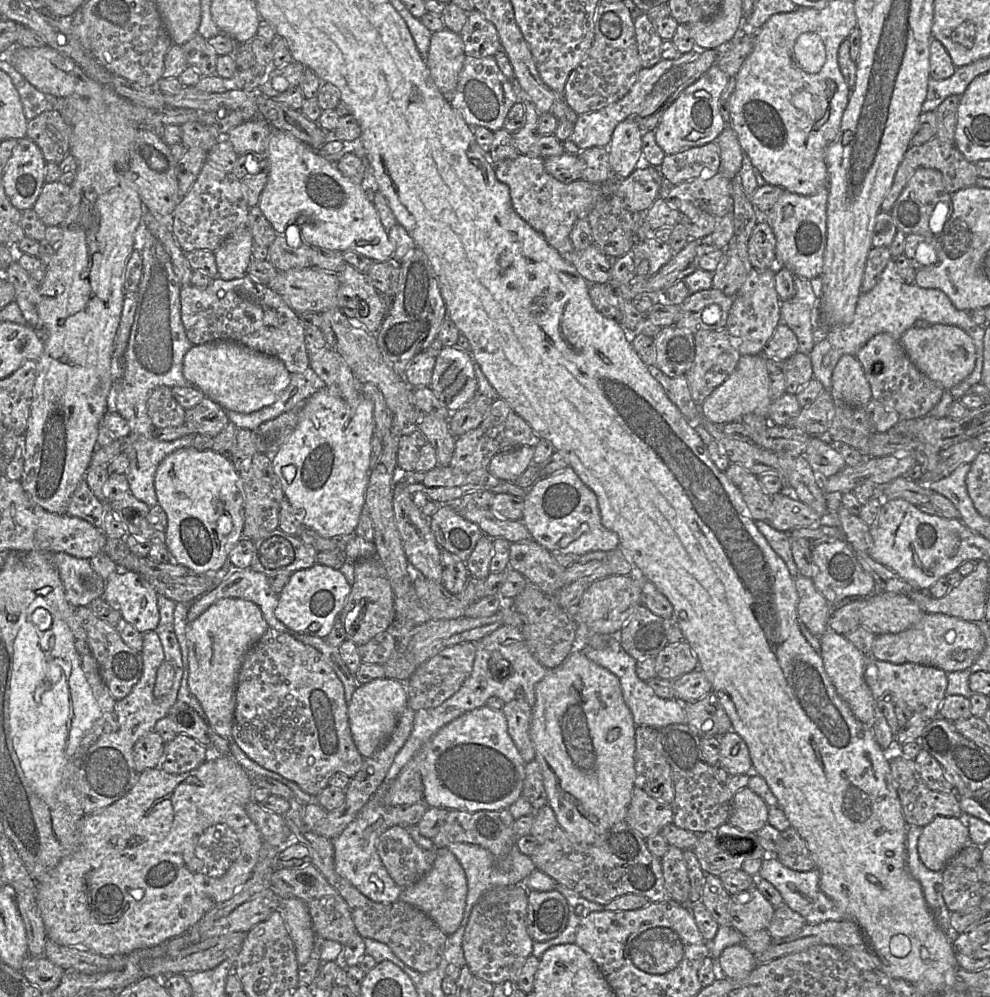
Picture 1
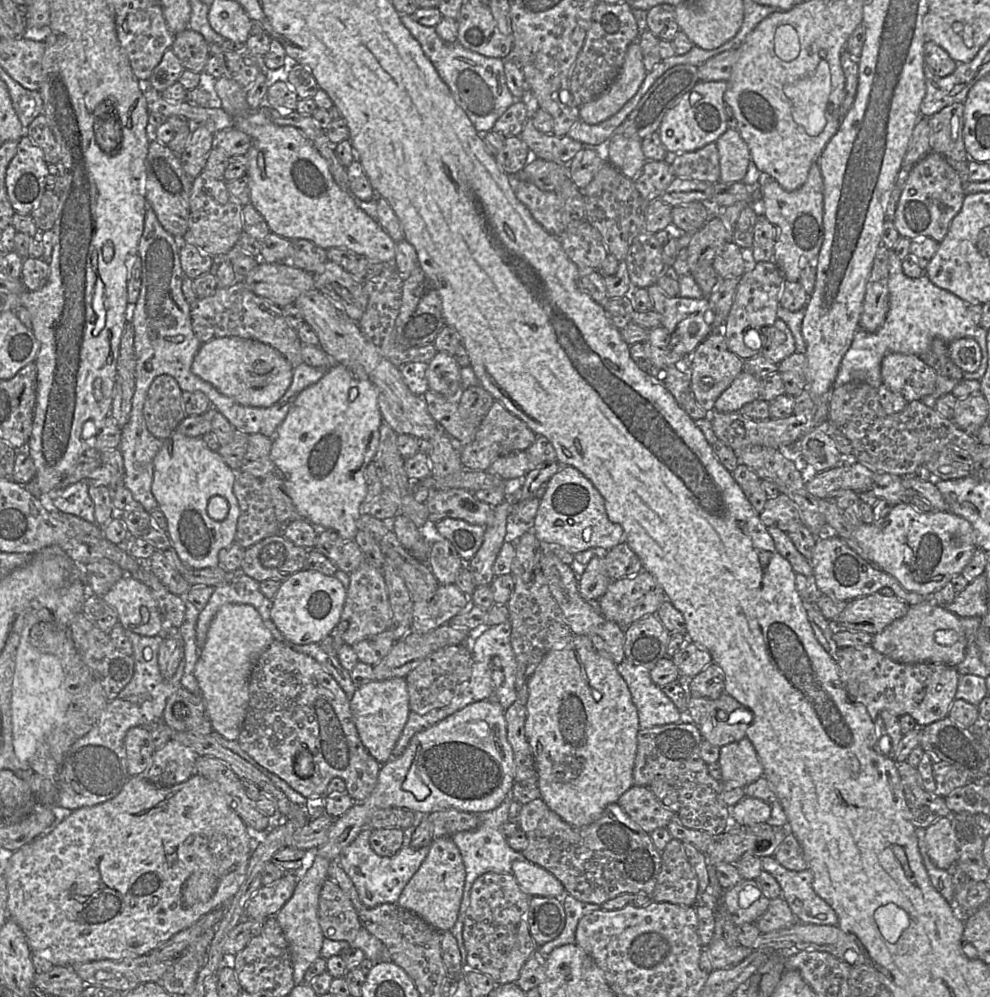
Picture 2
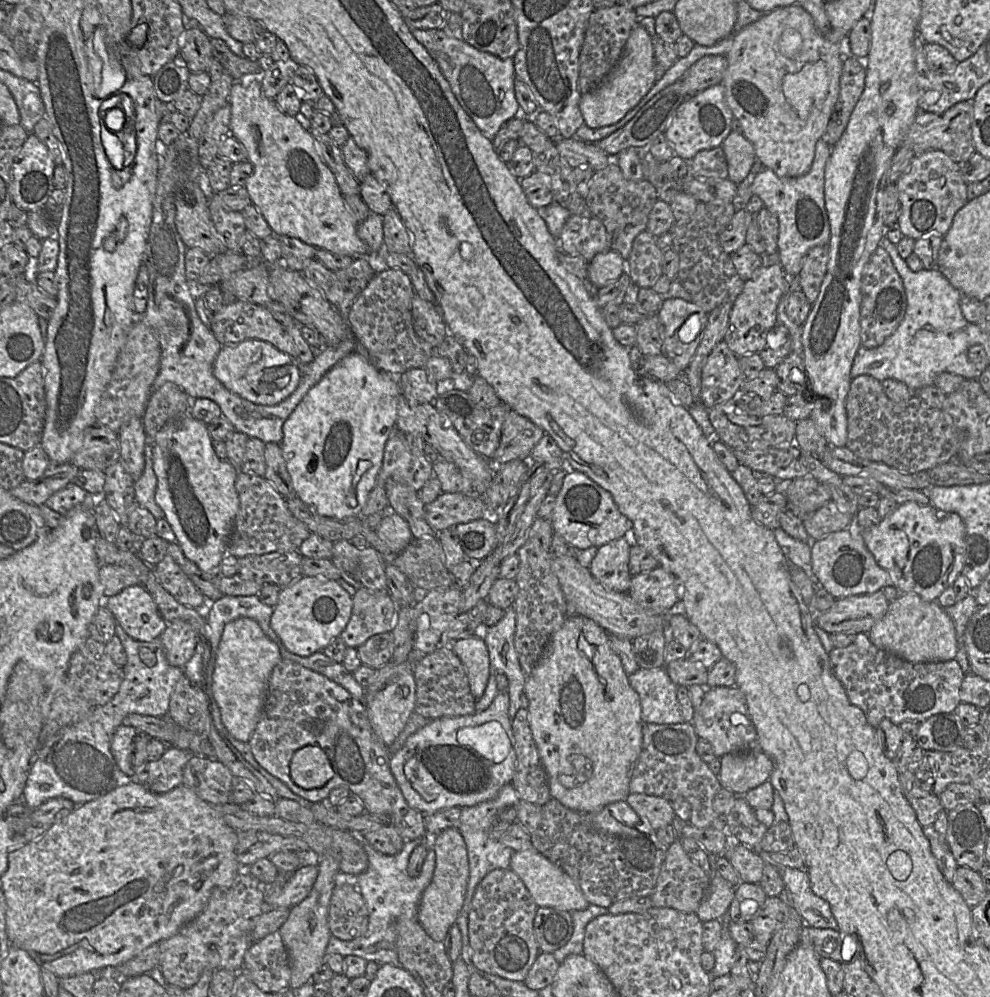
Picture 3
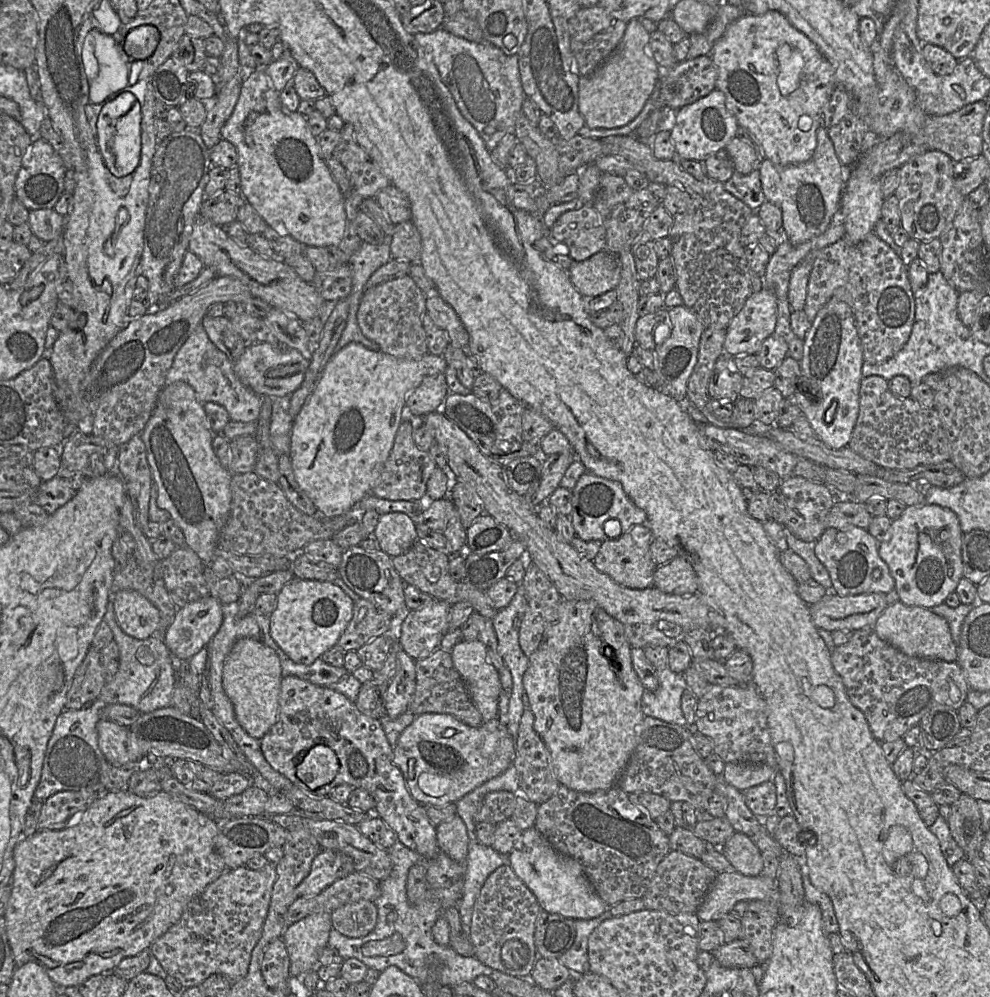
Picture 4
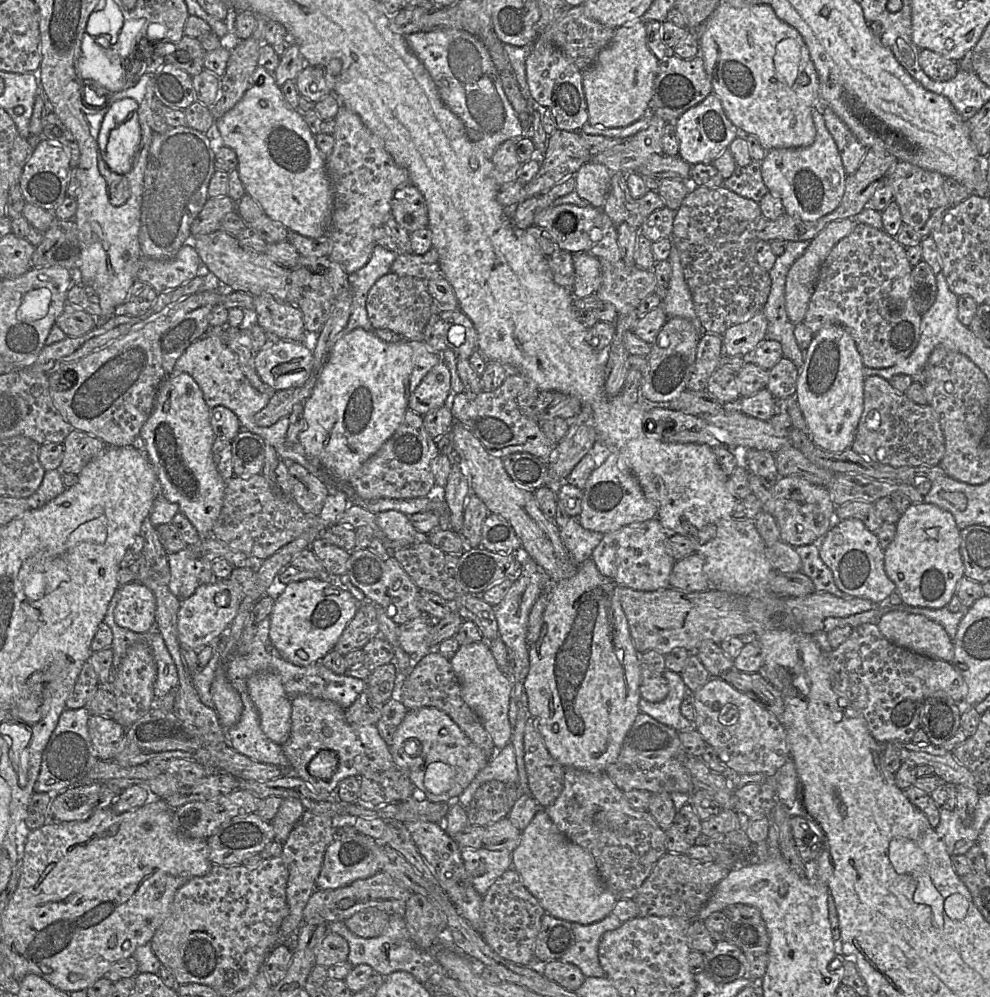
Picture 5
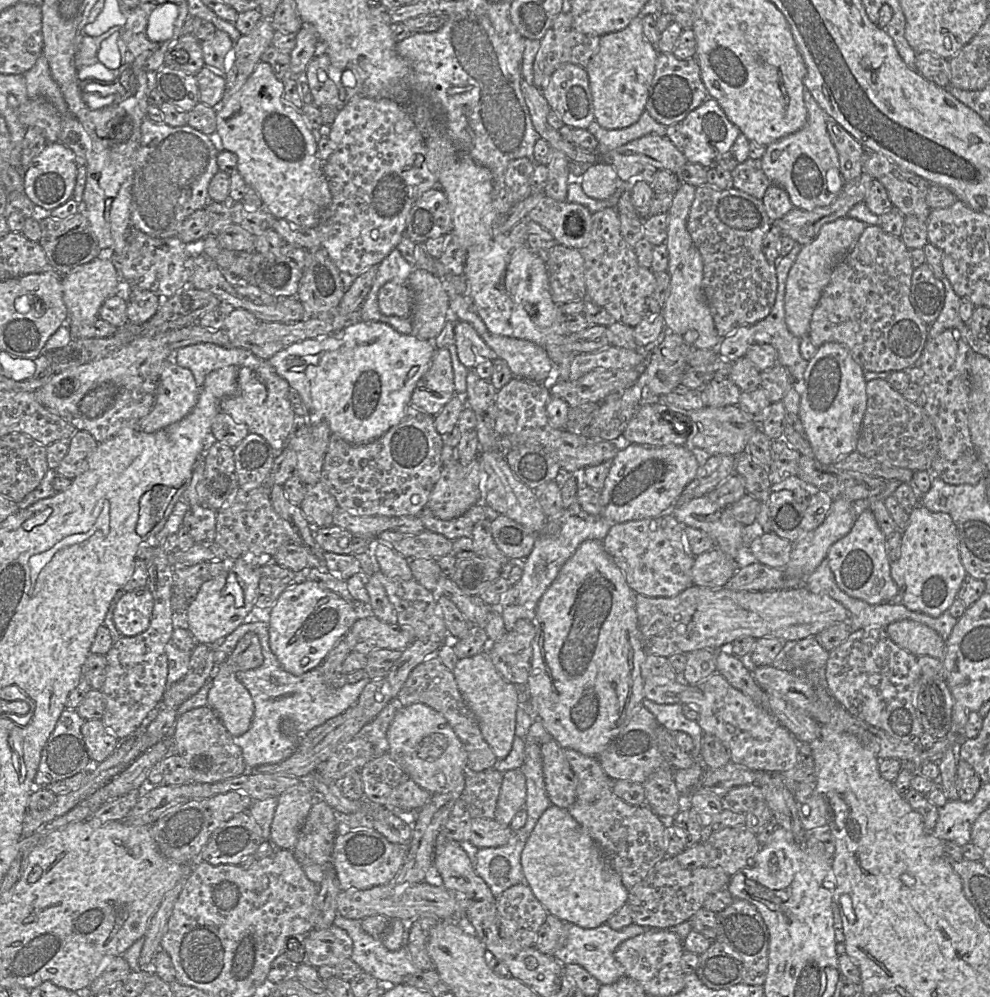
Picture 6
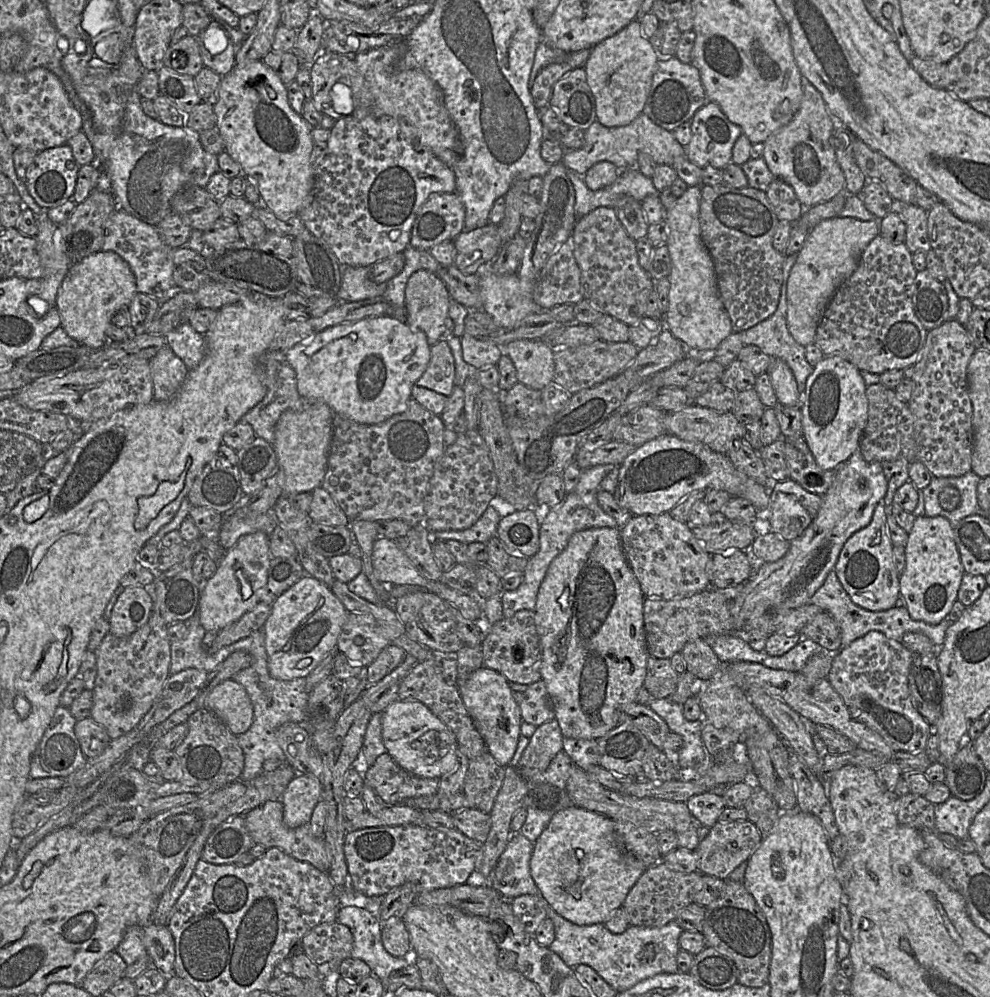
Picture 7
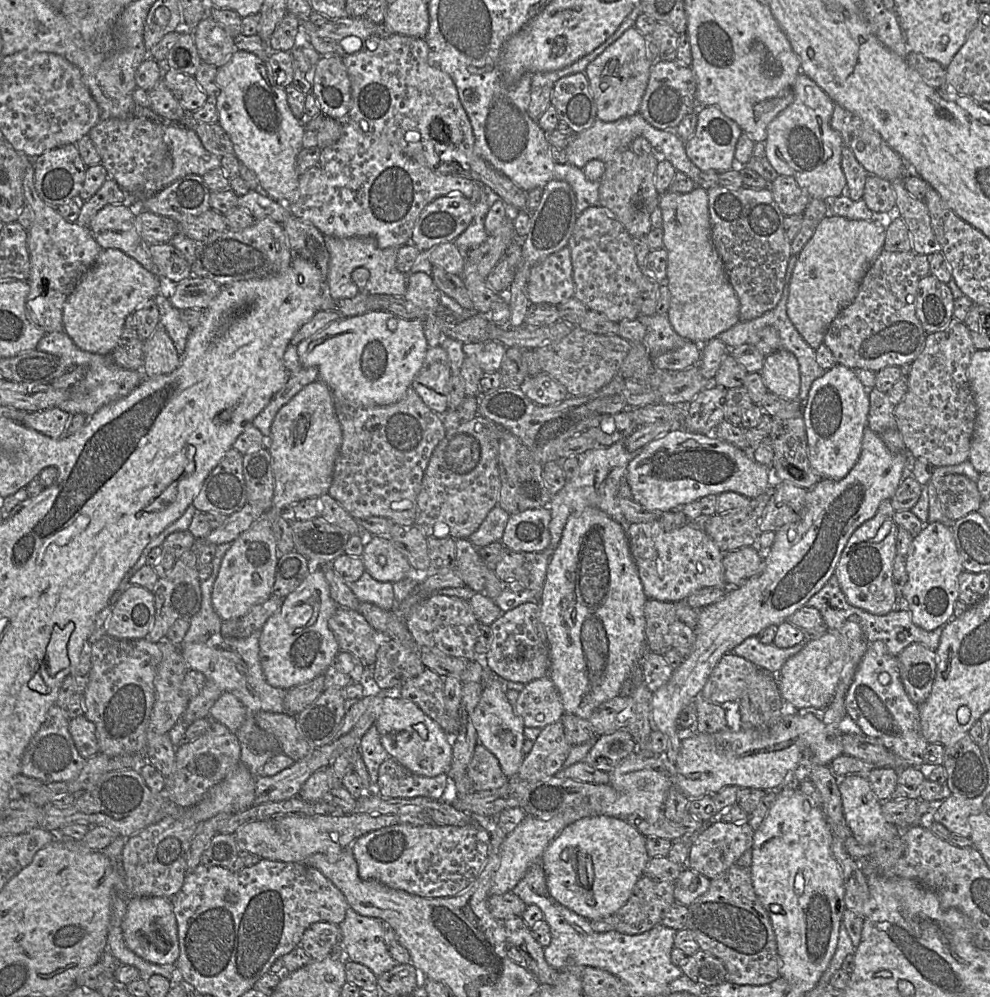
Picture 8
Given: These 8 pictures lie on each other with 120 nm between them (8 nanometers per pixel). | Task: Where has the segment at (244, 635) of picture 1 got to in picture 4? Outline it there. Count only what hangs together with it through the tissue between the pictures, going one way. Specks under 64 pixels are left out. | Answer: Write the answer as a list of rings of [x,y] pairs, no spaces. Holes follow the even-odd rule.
[[[253,638],[239,639],[232,647],[224,662],[222,684],[226,695],[233,704],[237,721],[250,736],[261,739],[277,722],[282,678],[280,659],[270,647]]]

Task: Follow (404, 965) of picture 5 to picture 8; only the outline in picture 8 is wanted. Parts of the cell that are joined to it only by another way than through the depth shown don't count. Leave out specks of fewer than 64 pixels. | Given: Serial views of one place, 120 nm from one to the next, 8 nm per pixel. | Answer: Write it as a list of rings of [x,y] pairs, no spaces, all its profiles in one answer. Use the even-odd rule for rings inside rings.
[[[349,906],[345,919],[339,924],[342,933],[341,947],[344,951],[345,960],[365,965],[377,977],[398,964],[389,953],[385,943],[383,922],[379,918],[363,916]]]

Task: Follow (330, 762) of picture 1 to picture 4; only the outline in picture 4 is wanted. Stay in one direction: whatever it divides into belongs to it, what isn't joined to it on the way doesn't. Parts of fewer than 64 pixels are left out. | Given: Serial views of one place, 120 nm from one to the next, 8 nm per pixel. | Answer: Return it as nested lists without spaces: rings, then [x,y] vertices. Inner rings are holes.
[[[296,676],[283,677],[279,695],[277,722],[260,739],[260,742],[262,753],[271,767],[284,775],[306,795],[328,797],[334,788],[343,784],[364,789],[371,794],[375,801],[373,813],[394,831],[401,843],[428,861],[441,852],[437,843],[436,826],[428,819],[425,807],[411,796],[401,770],[393,762],[394,748],[388,742],[381,720],[362,714],[355,703],[351,702],[343,694],[315,685]],[[315,745],[328,746],[336,753],[339,760],[339,771],[331,783],[322,788],[312,790],[298,779],[296,765],[302,760],[304,753]]]

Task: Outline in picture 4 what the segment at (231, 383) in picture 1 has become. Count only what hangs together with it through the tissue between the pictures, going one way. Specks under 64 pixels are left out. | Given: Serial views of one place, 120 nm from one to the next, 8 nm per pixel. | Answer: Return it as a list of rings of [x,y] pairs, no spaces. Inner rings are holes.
[[[265,342],[246,347],[241,357],[233,363],[233,369],[240,381],[258,396],[290,396],[303,382],[309,360],[297,350],[278,347]]]

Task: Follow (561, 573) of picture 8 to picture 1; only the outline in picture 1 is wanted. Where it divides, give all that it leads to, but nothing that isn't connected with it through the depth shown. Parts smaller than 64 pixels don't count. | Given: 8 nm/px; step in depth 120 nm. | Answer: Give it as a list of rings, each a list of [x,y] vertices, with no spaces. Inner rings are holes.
[[[573,650],[535,686],[530,738],[535,748],[548,805],[558,825],[582,844],[594,844],[613,825],[625,819],[635,779],[635,729],[633,716],[623,700],[619,679],[609,670]]]

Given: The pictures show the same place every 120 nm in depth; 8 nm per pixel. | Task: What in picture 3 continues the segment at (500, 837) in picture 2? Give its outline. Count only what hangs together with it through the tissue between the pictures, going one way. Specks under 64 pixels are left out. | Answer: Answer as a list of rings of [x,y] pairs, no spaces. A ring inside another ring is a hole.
[[[511,783],[506,784],[501,788],[495,798],[481,802],[475,806],[463,807],[461,808],[461,816],[459,819],[458,830],[461,833],[467,848],[468,863],[469,863],[469,878],[467,889],[464,897],[464,902],[462,908],[458,914],[455,921],[461,932],[462,939],[462,949],[461,949],[461,959],[467,964],[467,966],[473,966],[471,957],[472,950],[469,944],[468,935],[468,921],[469,912],[471,908],[471,903],[473,896],[475,894],[476,888],[481,880],[491,871],[501,868],[509,869],[511,856],[514,850],[503,845],[499,840],[492,839],[488,835],[490,826],[494,822],[494,819],[498,818],[498,812],[505,807],[517,806],[520,798],[515,791]]]

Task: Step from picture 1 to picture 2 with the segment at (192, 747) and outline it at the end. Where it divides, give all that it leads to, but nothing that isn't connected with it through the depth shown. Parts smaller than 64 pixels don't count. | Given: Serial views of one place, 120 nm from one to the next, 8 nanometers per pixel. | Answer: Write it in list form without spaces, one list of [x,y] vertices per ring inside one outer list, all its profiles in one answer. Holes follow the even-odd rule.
[[[170,739],[156,750],[144,776],[158,786],[169,787],[188,780],[194,774],[199,755],[191,748]]]

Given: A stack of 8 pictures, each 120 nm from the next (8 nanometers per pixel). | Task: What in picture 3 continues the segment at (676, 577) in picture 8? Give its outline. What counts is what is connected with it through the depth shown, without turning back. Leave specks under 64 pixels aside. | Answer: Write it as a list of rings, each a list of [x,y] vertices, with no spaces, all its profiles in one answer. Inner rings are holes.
[[[623,536],[598,547],[589,570],[607,590],[628,592],[632,575],[629,572],[629,554],[633,543]]]

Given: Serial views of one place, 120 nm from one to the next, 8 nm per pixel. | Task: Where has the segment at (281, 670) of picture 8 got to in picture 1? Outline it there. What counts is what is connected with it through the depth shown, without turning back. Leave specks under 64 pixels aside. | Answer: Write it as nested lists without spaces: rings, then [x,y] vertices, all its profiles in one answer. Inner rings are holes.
[[[315,563],[309,568],[294,571],[278,595],[275,617],[291,630],[325,638],[330,632],[337,614],[344,607],[350,593],[348,584],[339,569]]]

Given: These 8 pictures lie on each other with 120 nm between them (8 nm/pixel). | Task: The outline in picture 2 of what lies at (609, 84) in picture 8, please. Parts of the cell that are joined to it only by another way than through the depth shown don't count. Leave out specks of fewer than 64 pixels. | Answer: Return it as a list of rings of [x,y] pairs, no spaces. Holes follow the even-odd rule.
[[[635,40],[627,49],[616,79],[599,97],[579,108],[579,118],[590,125],[608,119],[636,94],[646,74],[641,48]]]

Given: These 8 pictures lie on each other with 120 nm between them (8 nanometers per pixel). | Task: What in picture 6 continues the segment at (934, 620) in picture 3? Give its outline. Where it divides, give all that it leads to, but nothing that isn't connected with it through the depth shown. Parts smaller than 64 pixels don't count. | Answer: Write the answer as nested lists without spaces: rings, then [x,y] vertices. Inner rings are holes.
[[[908,619],[899,620],[890,623],[885,630],[895,644],[909,653],[941,660],[944,657],[946,641],[925,624]]]

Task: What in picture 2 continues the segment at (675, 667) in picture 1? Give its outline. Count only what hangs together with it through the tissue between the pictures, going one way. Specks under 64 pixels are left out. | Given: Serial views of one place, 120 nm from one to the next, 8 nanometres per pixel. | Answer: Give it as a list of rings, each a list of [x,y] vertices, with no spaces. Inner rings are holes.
[[[687,640],[671,660],[680,674],[680,678],[676,681],[683,685],[707,667],[712,662],[712,657],[707,649]]]

